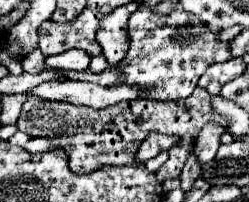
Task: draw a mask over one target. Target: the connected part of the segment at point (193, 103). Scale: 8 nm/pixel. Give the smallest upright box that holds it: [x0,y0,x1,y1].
[17,86,228,181]

